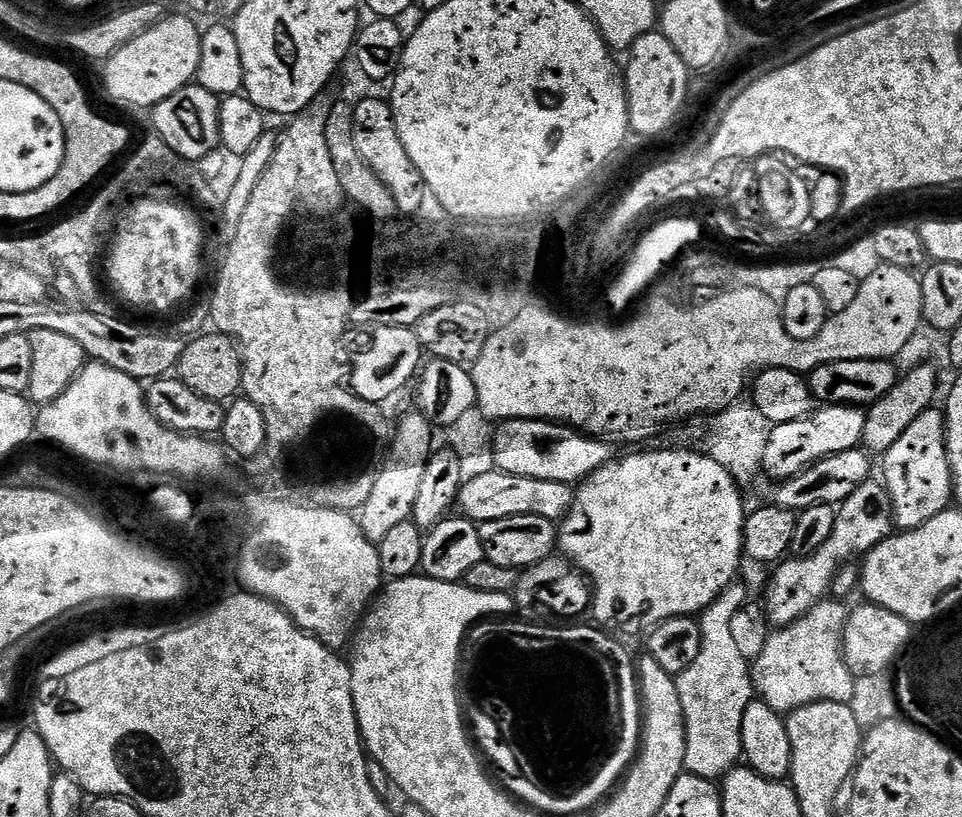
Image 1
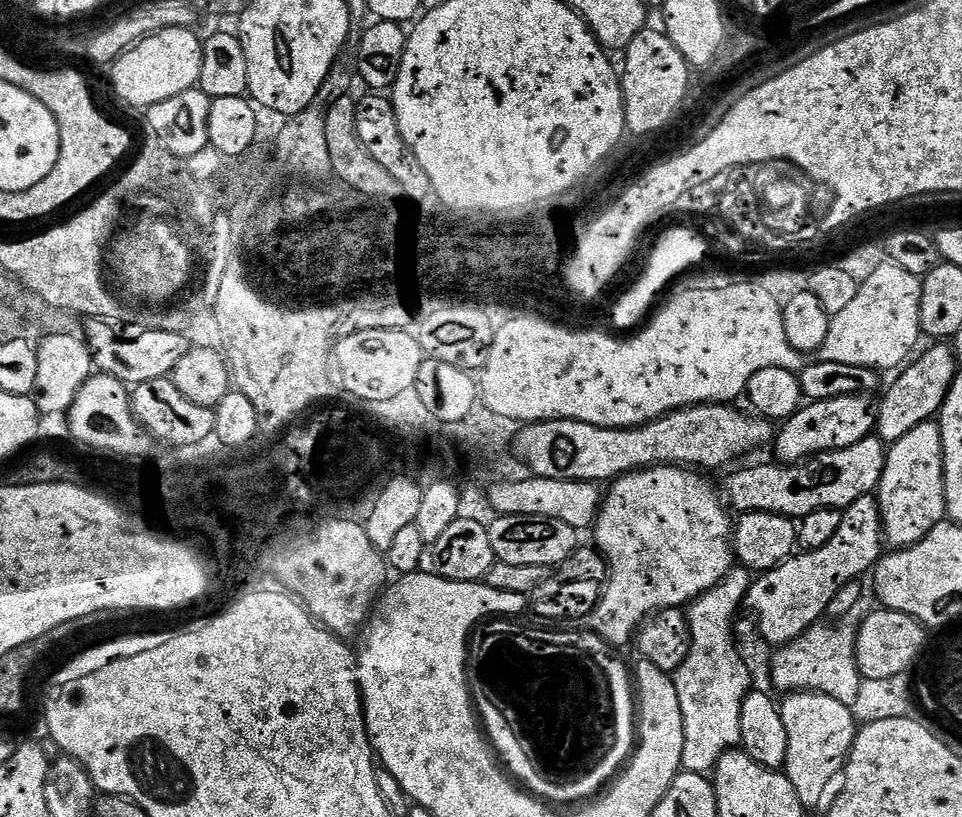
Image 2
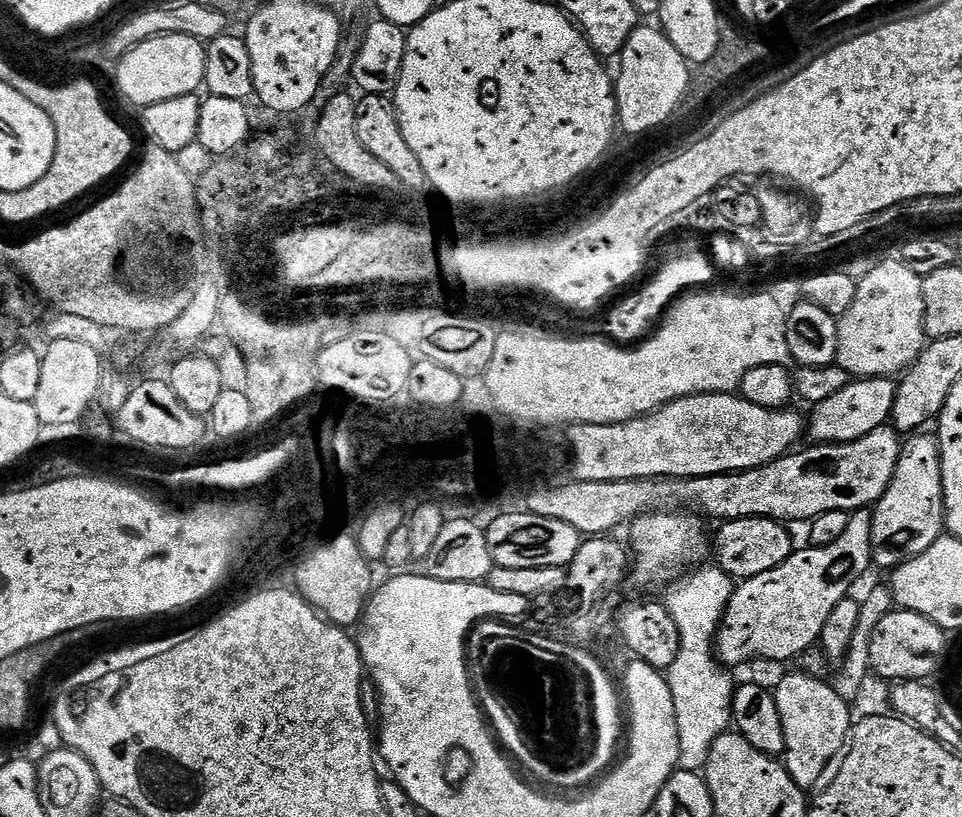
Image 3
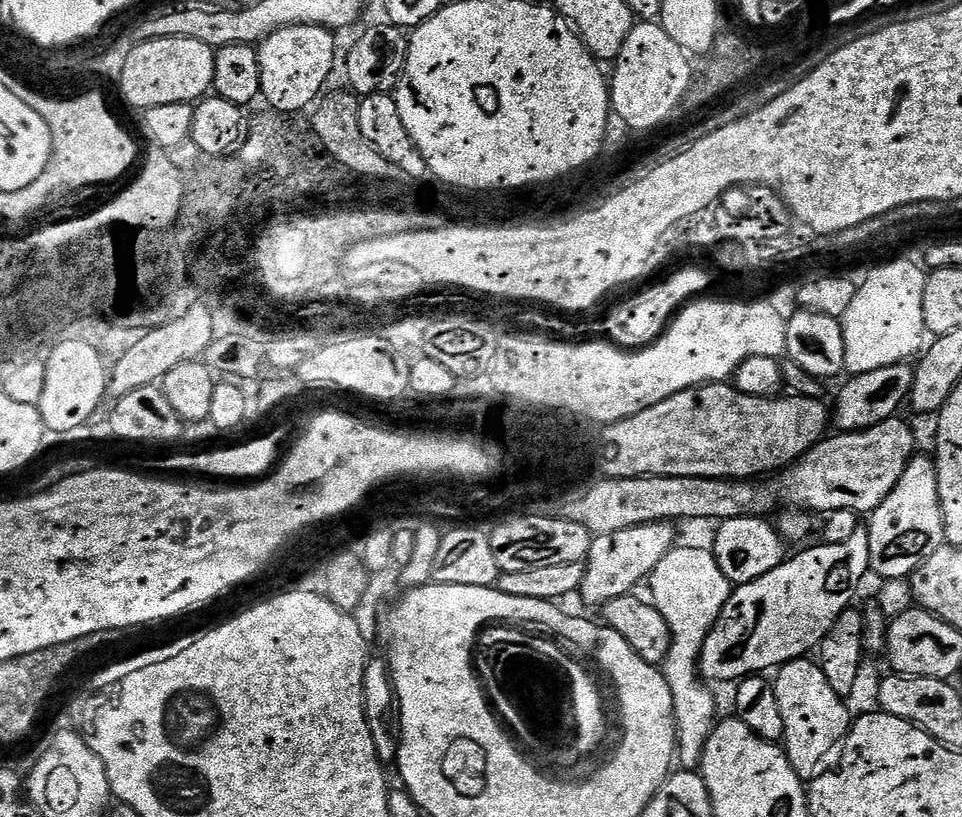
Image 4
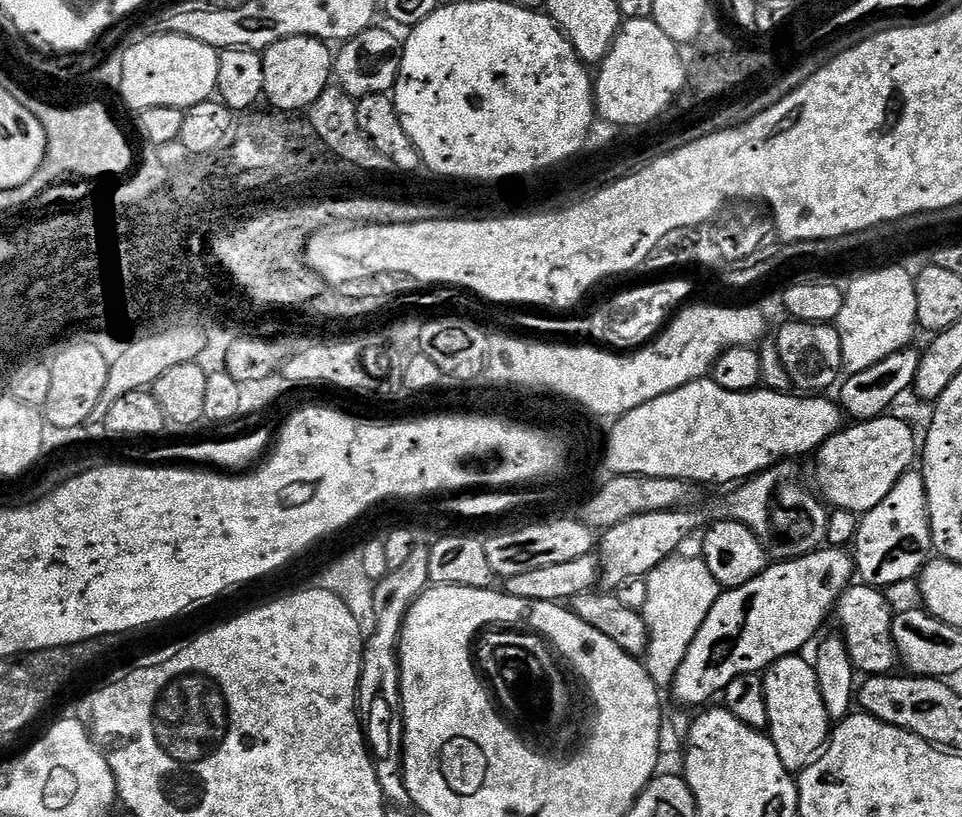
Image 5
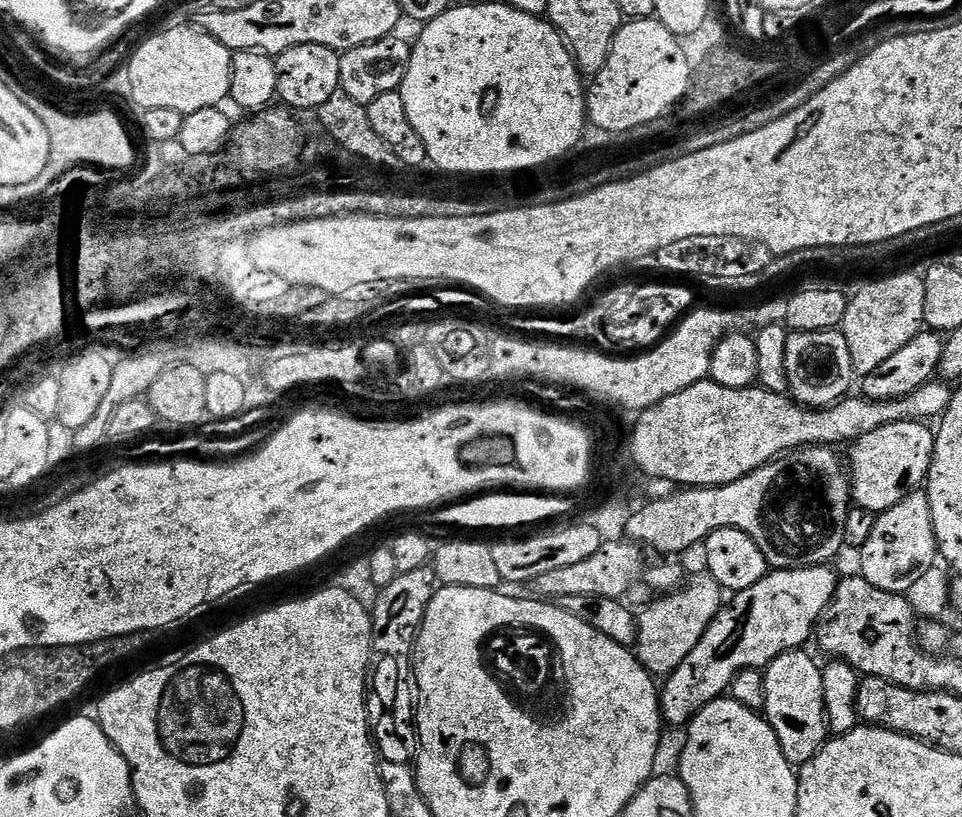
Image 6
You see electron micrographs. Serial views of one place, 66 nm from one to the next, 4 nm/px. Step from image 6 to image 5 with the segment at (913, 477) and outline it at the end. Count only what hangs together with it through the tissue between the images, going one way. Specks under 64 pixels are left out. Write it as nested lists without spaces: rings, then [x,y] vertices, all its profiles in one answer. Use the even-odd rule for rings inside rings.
[[[885,414],[873,420],[849,423],[835,432],[815,453],[816,484],[833,509],[847,514],[874,510],[918,460],[918,436],[904,420]]]

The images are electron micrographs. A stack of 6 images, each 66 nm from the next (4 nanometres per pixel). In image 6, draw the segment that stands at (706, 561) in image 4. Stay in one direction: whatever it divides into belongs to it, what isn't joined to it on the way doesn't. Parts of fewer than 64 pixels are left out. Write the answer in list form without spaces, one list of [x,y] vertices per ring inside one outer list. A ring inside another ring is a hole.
[[[701,574],[690,580],[683,586],[656,598],[660,600],[638,612],[634,655],[653,677],[667,678],[684,661],[686,654],[690,654],[690,650],[698,646],[709,622],[722,607],[722,589],[711,576]]]

